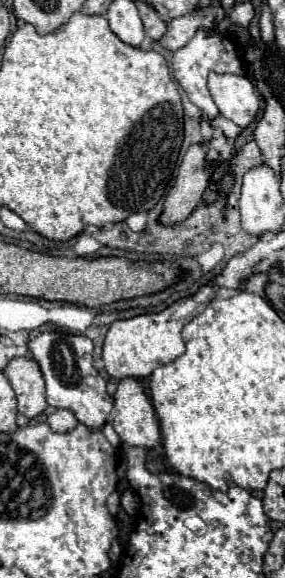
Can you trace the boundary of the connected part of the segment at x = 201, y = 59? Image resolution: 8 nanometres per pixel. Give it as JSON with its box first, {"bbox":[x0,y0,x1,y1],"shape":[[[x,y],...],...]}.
{"bbox":[172,30,246,118],"shape":[[[198,30],[198,34],[194,36],[193,41],[188,42],[184,48],[174,52],[172,74],[174,74],[174,80],[188,92],[188,98],[190,98],[192,104],[202,108],[210,118],[216,118],[218,116],[218,108],[214,106],[214,102],[210,98],[210,92],[206,88],[208,72],[214,70],[214,72],[222,72],[222,74],[244,74],[246,64],[244,67],[243,61],[240,60],[240,51],[238,48],[237,52],[234,42],[230,42],[224,36],[208,36],[204,30]]]}

